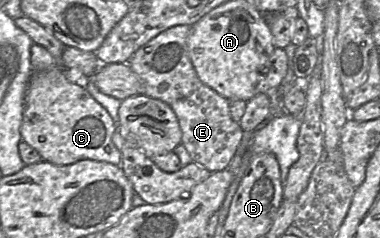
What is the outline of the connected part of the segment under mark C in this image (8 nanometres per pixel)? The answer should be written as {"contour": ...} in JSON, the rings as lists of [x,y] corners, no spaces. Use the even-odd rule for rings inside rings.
{"contour":[[[31,45],[30,61],[33,75],[25,96],[22,141],[55,165],[70,165],[89,159],[121,166],[121,153],[113,142],[117,124],[107,110],[84,88],[84,82],[71,83],[50,52],[43,46]]]}

